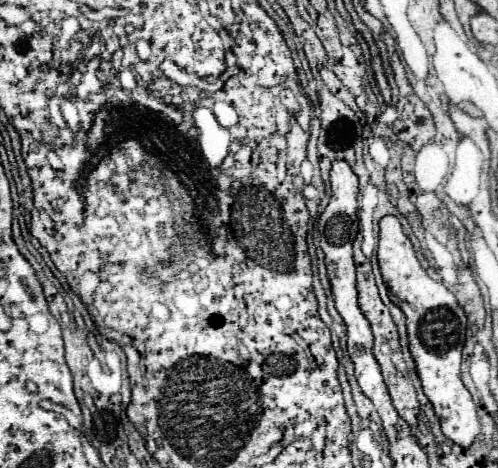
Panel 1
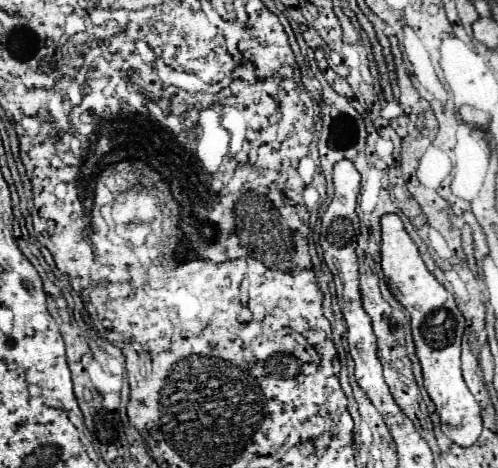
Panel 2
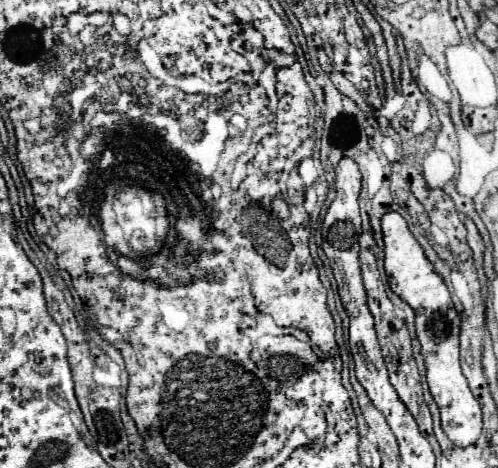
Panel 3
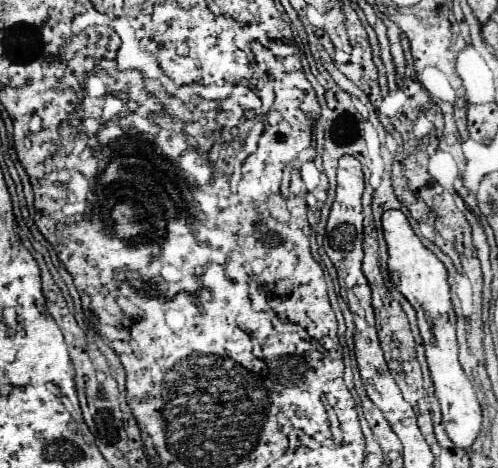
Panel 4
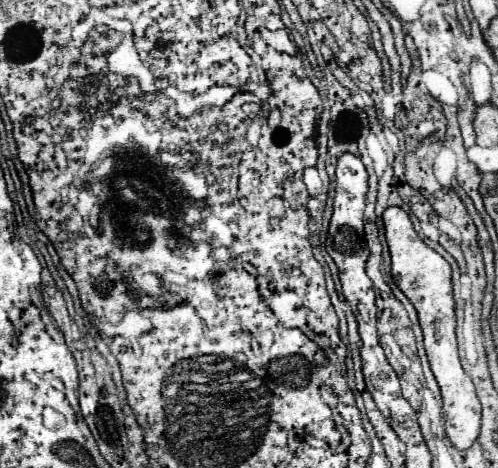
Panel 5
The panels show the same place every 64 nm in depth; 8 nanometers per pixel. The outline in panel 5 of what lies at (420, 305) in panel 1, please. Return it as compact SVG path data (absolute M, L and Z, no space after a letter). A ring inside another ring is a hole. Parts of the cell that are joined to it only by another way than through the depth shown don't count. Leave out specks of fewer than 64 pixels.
M394 206L384 212L384 228L386 240L392 256L392 276L398 288L406 294L406 298L414 304L420 326L424 332L424 346L428 354L430 368L440 384L442 398L444 398L444 414L446 414L446 434L450 442L466 450L470 448L478 434L480 434L480 402L474 392L474 384L470 376L462 370L458 360L458 346L456 346L456 312L454 312L454 294L452 294L452 268L450 264L426 246L420 236L416 234L408 212Z

